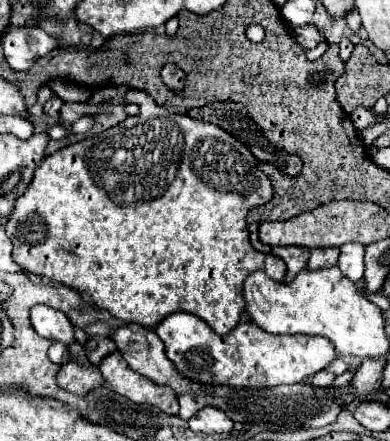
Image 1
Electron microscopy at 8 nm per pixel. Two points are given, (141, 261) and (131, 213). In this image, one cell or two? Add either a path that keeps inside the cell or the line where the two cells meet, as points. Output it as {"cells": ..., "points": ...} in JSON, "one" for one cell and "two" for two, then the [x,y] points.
{"cells":"one","points":[[135,239],[141,228]]}

